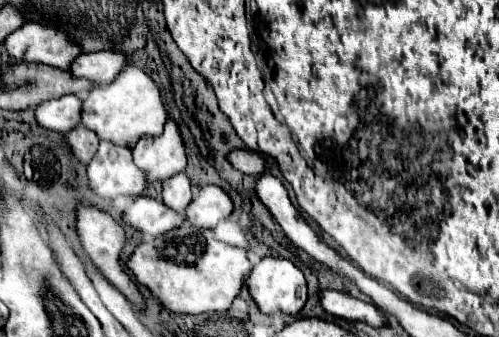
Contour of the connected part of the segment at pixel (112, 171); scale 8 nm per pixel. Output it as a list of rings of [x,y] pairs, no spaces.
[[[100,142],[96,156],[88,164],[90,188],[114,200],[120,194],[142,194],[146,190],[146,174],[132,162],[132,152],[114,142]]]

